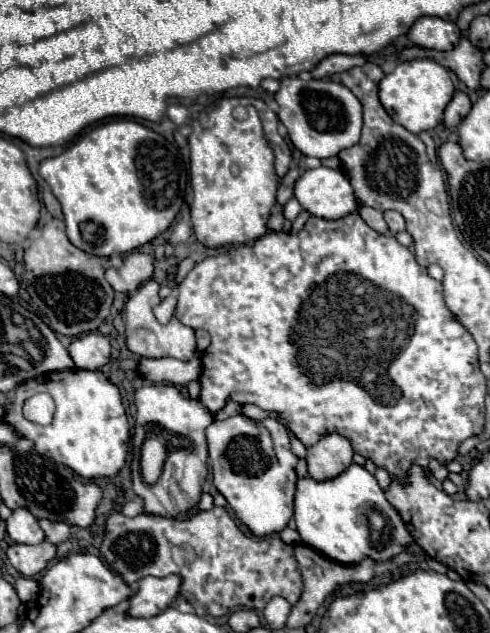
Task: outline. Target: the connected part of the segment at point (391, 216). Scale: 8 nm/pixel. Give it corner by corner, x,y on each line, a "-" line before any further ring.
384,211
384,219
386,219
388,229
390,229
392,235
396,235
398,231
404,231
404,229
406,229
404,217
402,217
400,213
396,213
396,211

